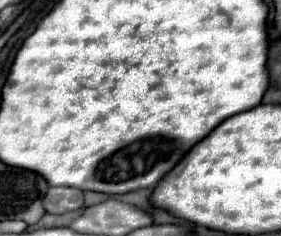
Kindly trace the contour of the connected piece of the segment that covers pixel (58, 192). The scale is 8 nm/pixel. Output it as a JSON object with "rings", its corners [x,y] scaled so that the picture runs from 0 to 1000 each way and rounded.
{"rings":[[[174,792],[153,843],[167,903],[238,903],[295,877],[295,809],[260,792]]]}

